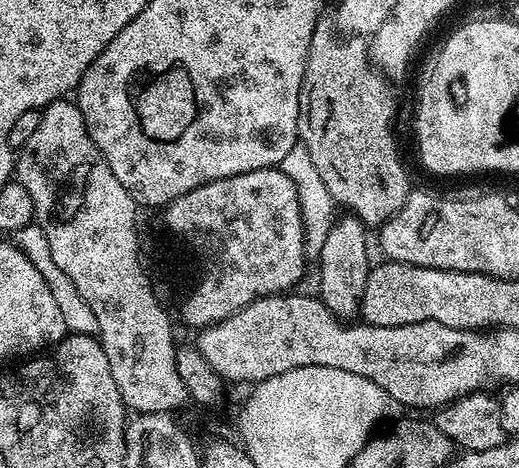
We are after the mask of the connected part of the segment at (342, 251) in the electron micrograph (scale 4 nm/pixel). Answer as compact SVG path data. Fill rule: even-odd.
M344 213L333 222L332 227L326 233L326 241L322 241L322 249L318 256L320 262L320 291L318 297L334 313L337 319L341 321L352 321L360 315L360 298L366 289L366 281L370 270L368 263L368 235L363 223L351 213Z

